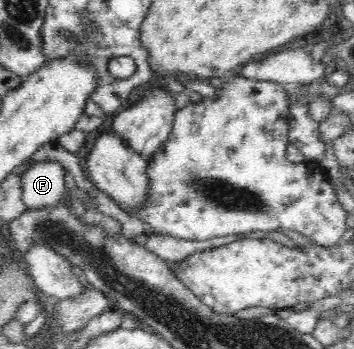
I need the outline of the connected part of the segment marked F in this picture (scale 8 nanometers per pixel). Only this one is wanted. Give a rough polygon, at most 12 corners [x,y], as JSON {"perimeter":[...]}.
{"perimeter":[[51,156],[21,175],[26,209],[55,207],[65,167]]}

